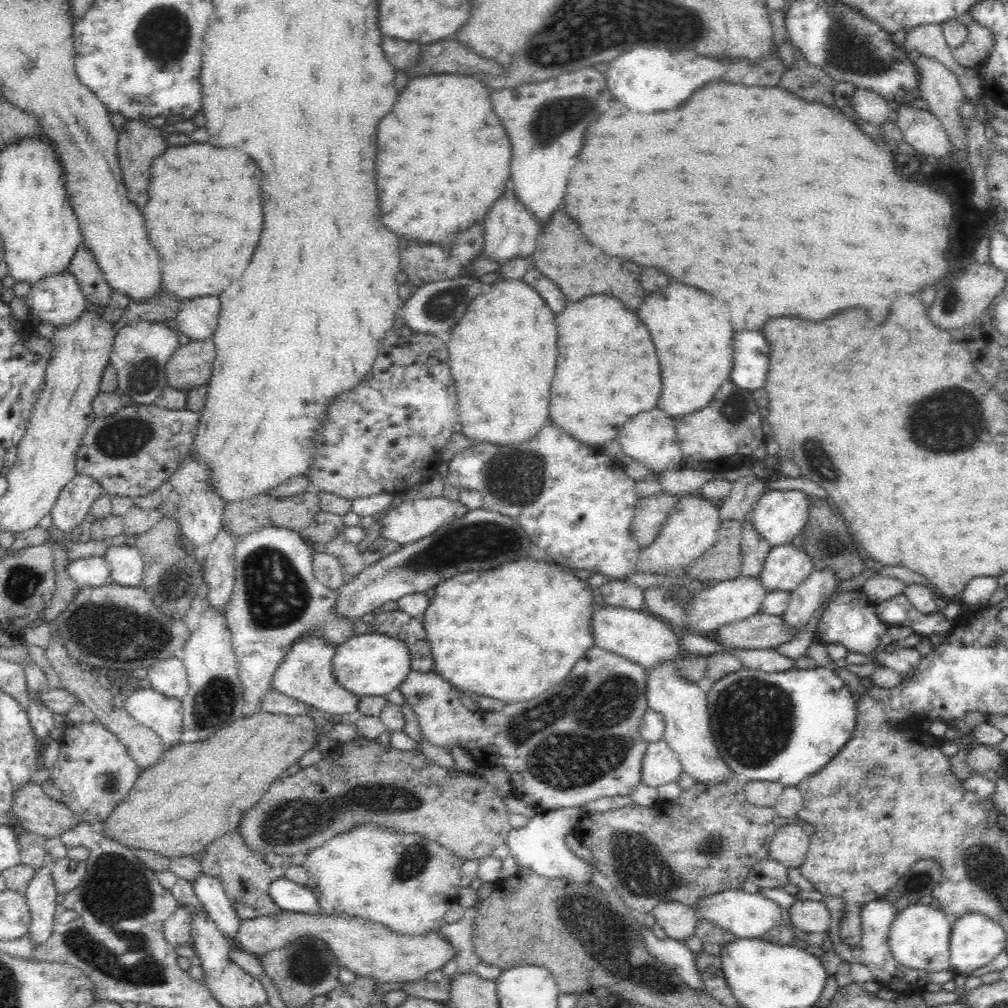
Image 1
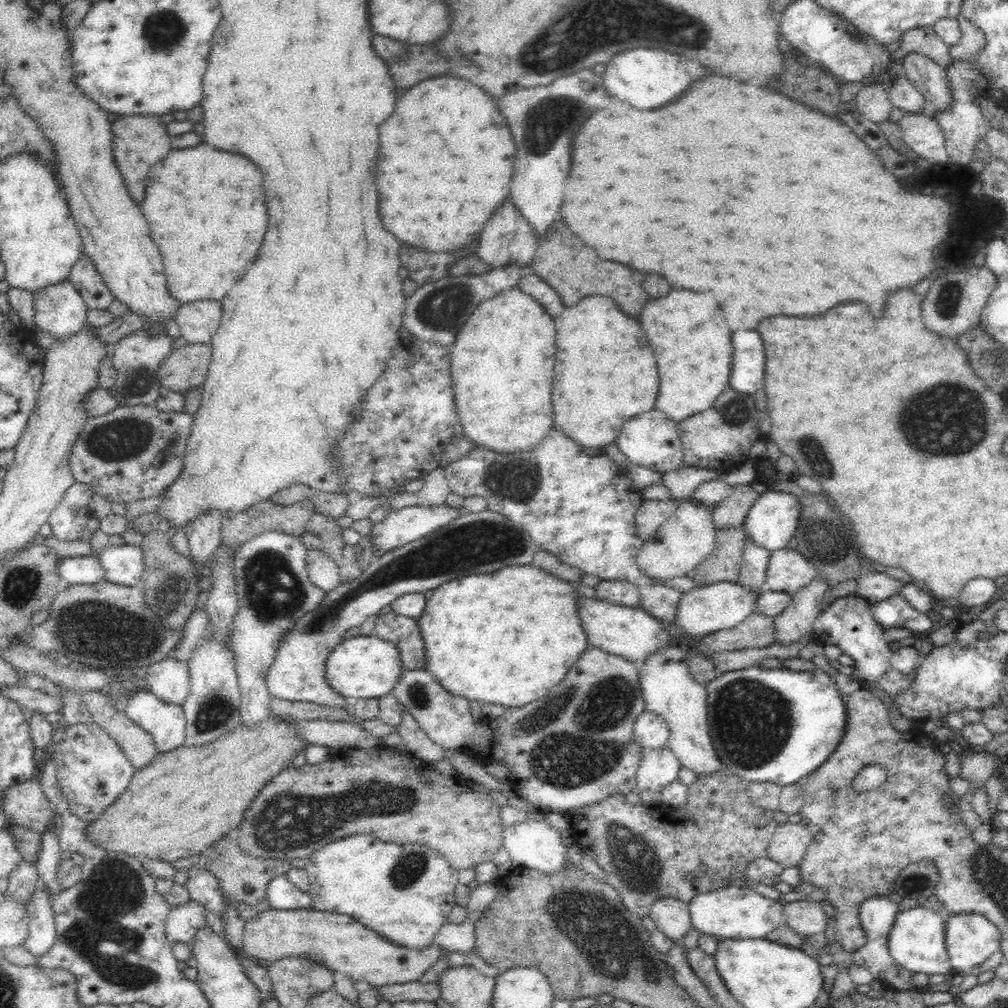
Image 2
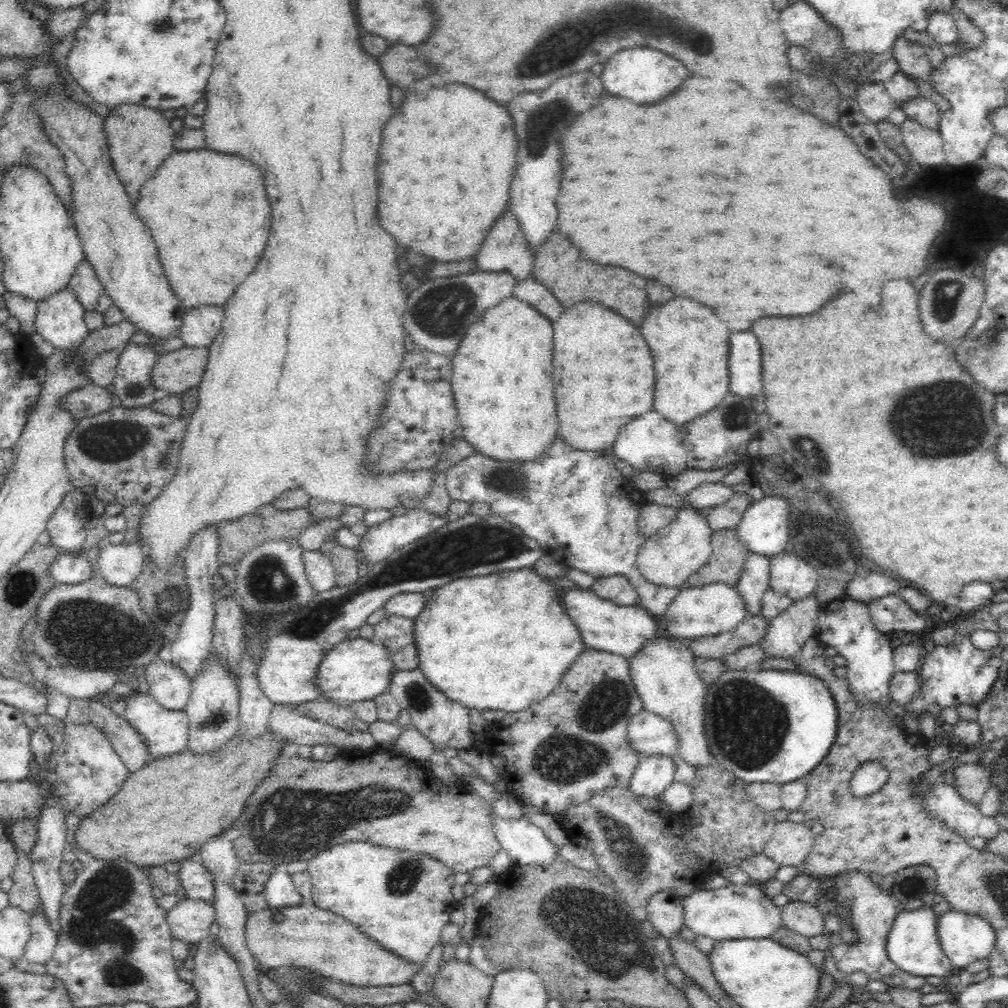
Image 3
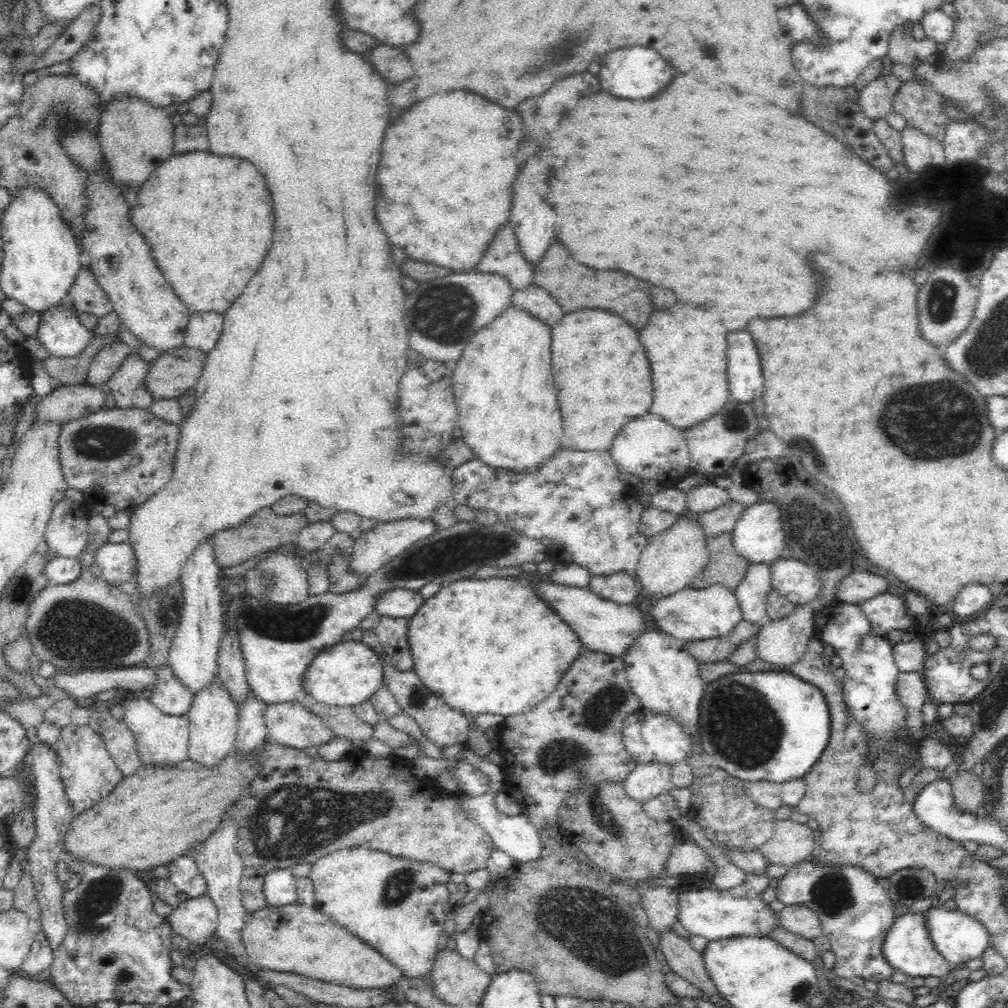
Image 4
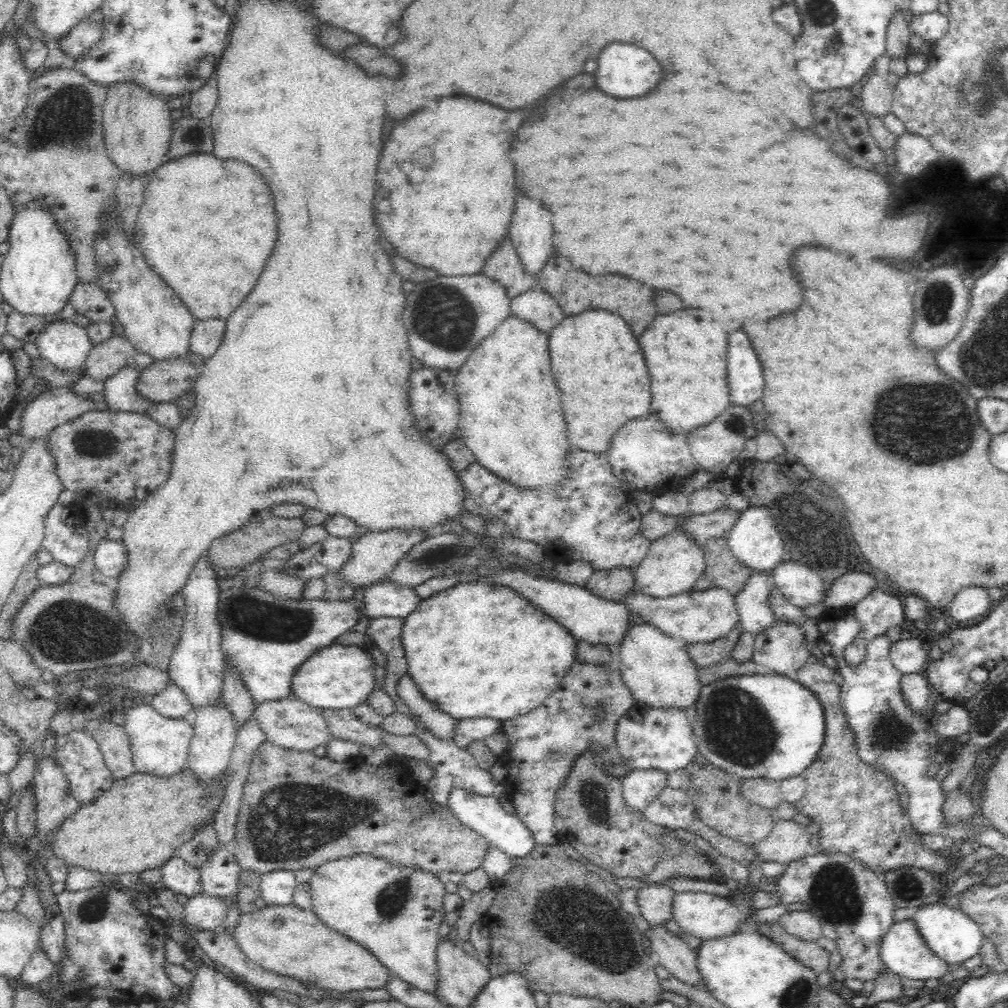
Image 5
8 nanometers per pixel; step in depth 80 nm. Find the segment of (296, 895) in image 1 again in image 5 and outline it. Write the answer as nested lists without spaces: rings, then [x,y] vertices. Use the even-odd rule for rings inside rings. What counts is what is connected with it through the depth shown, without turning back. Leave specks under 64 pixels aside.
[[[273,870],[260,877],[260,894],[266,905],[290,905],[296,890],[294,871]]]

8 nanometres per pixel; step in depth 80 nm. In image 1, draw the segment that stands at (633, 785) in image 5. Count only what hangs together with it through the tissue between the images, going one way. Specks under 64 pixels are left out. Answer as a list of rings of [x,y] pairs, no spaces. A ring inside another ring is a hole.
[[[664,740],[647,745],[640,770],[640,782],[652,788],[670,784],[682,774],[683,768],[676,753]]]

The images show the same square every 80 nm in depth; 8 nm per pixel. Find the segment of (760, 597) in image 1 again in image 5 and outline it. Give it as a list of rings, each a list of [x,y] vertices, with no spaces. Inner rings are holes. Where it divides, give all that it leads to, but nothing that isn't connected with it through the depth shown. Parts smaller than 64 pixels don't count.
[[[710,588],[700,592],[692,590],[669,598],[653,598],[634,589],[627,593],[620,603],[630,609],[630,614],[637,621],[650,623],[675,639],[686,641],[688,645],[712,642],[726,636],[738,623],[735,597],[722,588]]]

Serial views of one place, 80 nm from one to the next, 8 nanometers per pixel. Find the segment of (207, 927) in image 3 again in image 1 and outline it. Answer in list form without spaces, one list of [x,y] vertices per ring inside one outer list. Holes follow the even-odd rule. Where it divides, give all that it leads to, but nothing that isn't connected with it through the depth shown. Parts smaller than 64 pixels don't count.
[[[179,905],[164,921],[163,934],[165,940],[174,948],[184,944],[192,944],[192,921],[196,912],[191,905]]]

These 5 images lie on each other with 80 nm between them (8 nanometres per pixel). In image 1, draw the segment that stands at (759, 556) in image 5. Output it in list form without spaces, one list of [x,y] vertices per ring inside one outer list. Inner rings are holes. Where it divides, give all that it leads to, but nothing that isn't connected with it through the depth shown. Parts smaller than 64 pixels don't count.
[[[767,490],[752,508],[750,522],[770,548],[785,545],[804,529],[809,520],[808,497],[800,490]]]

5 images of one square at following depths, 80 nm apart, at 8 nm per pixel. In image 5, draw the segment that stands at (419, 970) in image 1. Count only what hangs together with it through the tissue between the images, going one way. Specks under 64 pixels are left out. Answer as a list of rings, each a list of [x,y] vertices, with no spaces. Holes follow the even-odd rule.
[[[292,904],[278,906],[265,905],[253,912],[241,913],[232,935],[242,953],[252,963],[267,972],[288,976],[308,987],[336,990],[339,994],[365,988],[383,988],[388,978],[394,976],[364,946],[345,938],[344,935],[328,929],[314,914],[312,909],[300,909]]]

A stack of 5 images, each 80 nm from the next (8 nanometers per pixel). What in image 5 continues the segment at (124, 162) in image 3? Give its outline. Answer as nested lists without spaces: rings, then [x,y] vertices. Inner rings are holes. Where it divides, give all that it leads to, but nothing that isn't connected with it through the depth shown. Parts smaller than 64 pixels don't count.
[[[131,80],[114,82],[107,87],[107,99],[104,104],[104,144],[110,160],[121,170],[130,174],[144,174],[157,169],[166,163],[166,152],[170,148],[170,136],[172,136],[172,122],[168,108],[169,98],[152,94],[151,90],[136,84]]]

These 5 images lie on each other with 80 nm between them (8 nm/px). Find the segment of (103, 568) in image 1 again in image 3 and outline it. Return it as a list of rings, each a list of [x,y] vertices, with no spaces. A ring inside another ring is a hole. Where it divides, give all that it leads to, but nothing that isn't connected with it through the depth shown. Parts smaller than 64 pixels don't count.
[[[57,553],[48,571],[54,582],[62,585],[78,584],[93,574],[87,556],[82,553]]]

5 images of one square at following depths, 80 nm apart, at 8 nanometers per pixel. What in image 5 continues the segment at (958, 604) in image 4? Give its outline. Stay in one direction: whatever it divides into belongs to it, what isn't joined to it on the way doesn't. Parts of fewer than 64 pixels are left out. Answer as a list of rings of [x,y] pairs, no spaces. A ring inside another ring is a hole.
[[[978,586],[962,588],[956,597],[946,607],[946,614],[949,628],[952,622],[957,626],[966,626],[981,620],[995,603],[988,596],[987,590]]]

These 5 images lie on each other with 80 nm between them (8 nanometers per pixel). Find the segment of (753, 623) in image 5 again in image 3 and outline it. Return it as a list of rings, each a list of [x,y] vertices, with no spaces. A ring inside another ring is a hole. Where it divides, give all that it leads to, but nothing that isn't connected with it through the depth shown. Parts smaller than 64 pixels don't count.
[[[747,552],[747,559],[740,578],[737,590],[746,605],[746,614],[760,616],[761,602],[764,594],[770,587],[770,558],[758,553]]]

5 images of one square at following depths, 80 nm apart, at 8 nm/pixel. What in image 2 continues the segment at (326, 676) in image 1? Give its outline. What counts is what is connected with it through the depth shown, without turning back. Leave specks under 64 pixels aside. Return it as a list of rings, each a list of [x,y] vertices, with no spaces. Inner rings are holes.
[[[486,509],[486,512],[480,512],[480,514],[462,512],[461,516],[458,516],[447,526],[442,526],[442,529],[384,553],[382,556],[373,556],[365,572],[361,572],[355,579],[330,590],[314,610],[294,618],[294,624],[290,626],[290,630],[286,630],[284,638],[278,642],[274,662],[270,662],[270,668],[264,674],[268,693],[271,697],[290,702],[302,701],[324,706],[350,708],[352,702],[338,693],[334,693],[324,677],[326,658],[330,656],[334,647],[344,639],[344,633],[348,629],[360,626],[370,615],[376,615],[381,608],[390,605],[396,598],[402,597],[404,594],[424,593],[428,589],[434,590],[445,582],[461,576],[490,573],[509,566],[530,565],[538,550],[540,550],[539,546],[532,542],[522,526],[514,524],[502,514]]]

